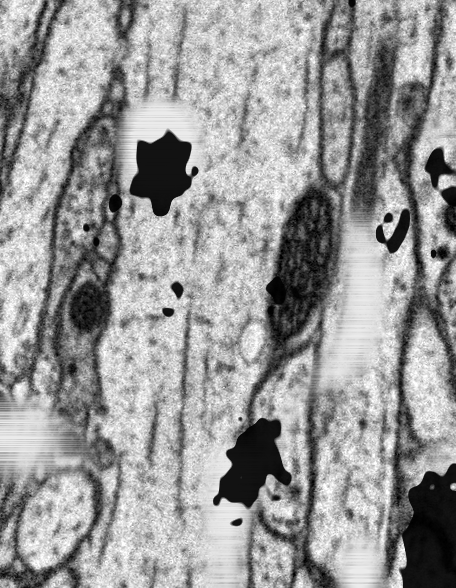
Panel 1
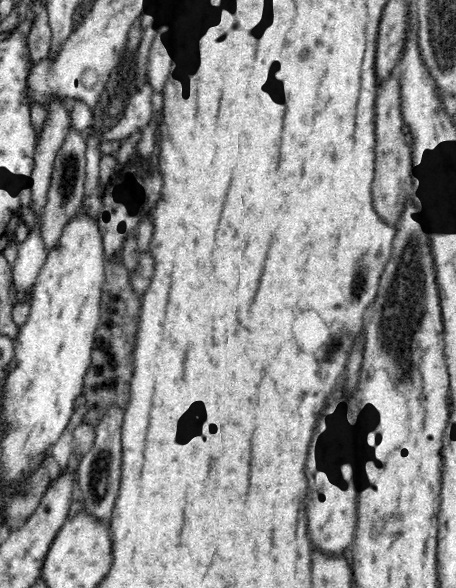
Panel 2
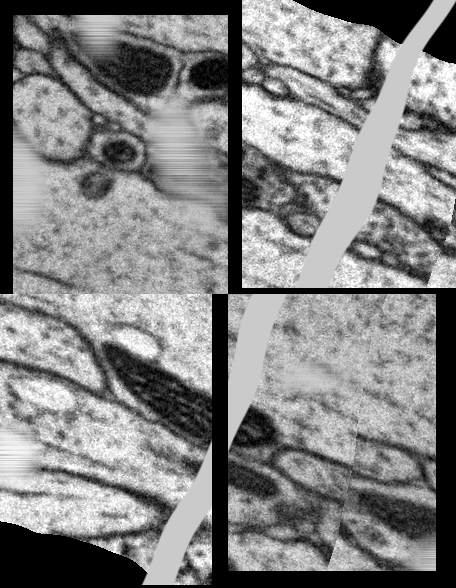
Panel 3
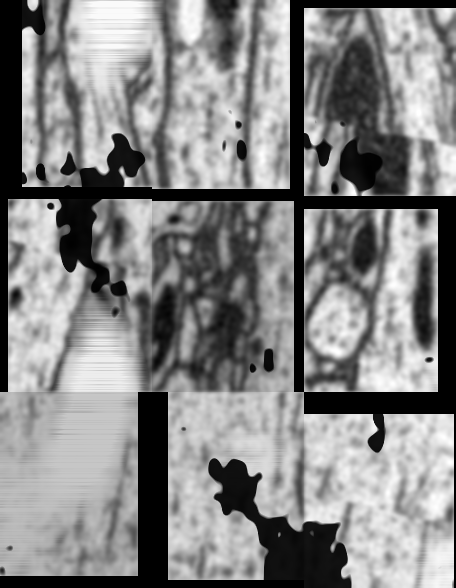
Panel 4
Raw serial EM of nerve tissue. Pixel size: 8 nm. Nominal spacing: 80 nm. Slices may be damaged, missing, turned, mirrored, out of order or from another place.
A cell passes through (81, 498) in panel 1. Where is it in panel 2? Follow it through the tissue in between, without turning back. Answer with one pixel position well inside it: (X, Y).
(79, 557)

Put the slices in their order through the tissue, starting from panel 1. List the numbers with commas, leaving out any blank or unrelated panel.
1, 3, 2, 4

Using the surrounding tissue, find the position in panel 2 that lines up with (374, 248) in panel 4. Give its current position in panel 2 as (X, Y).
(104, 491)

